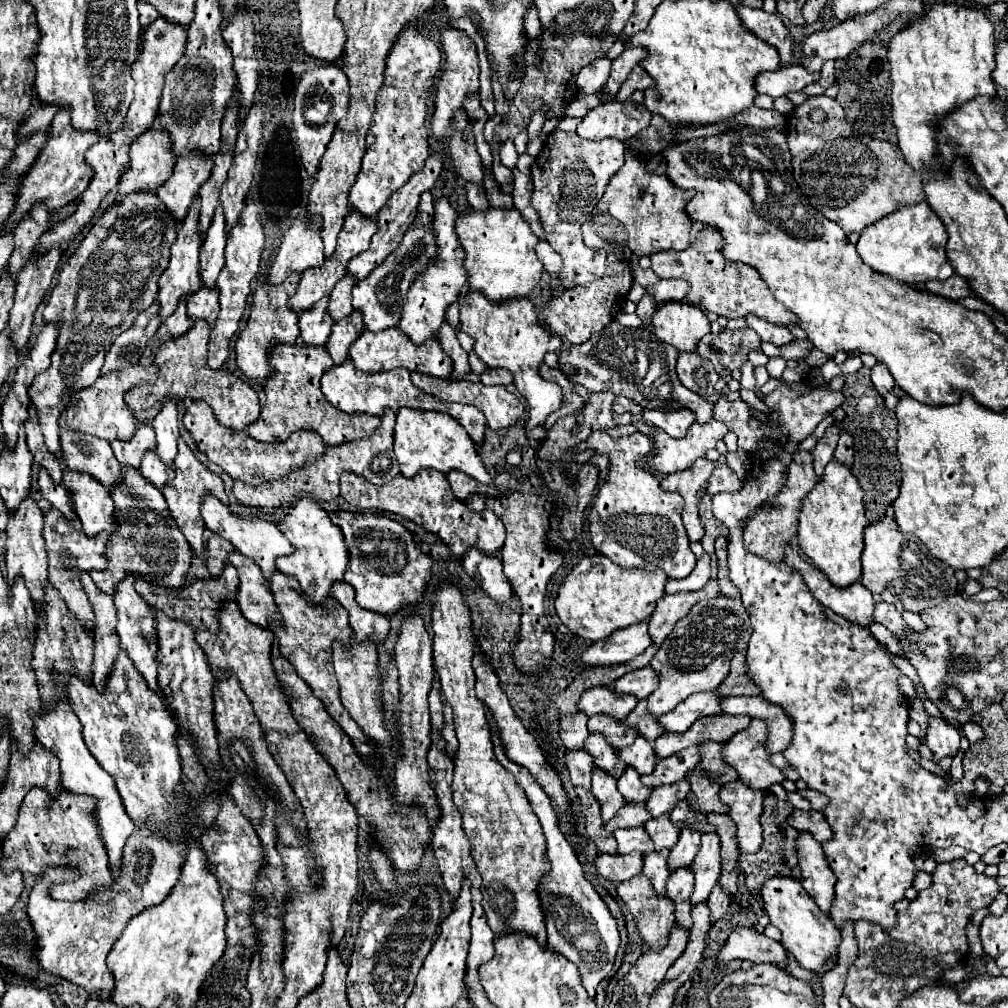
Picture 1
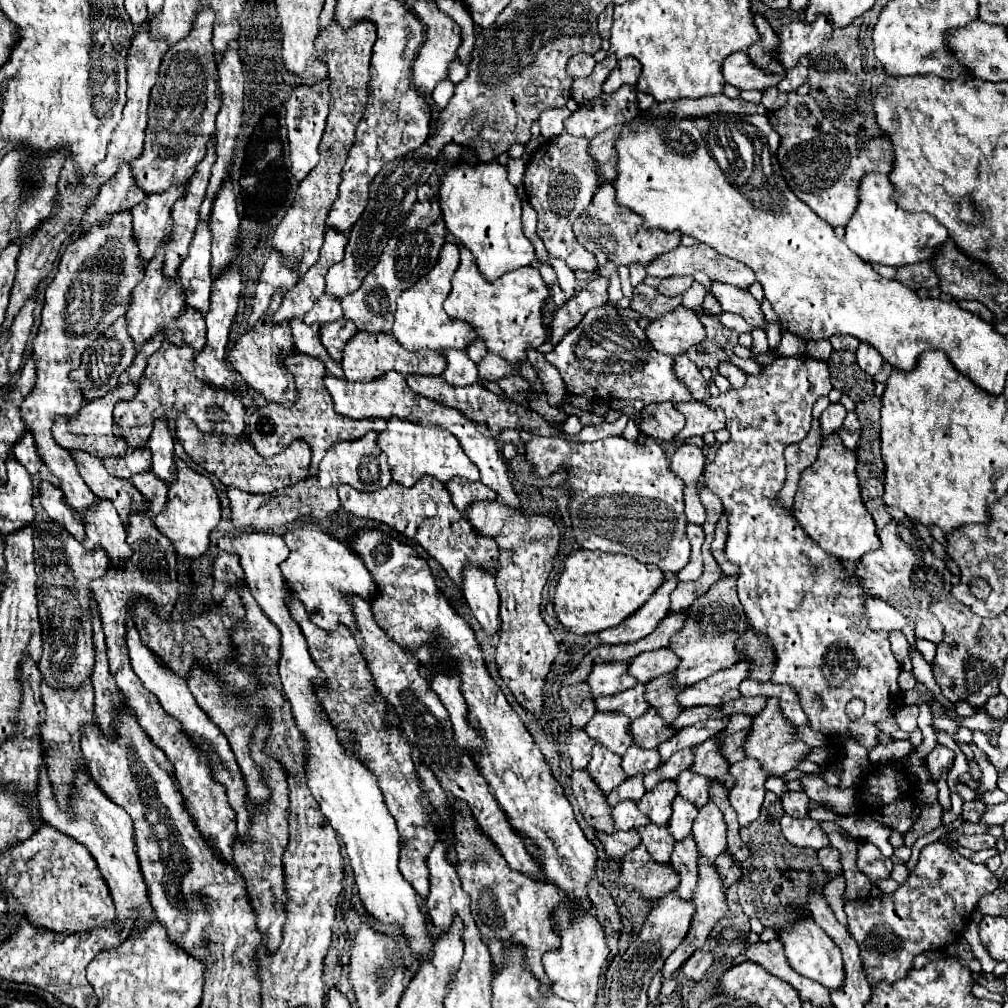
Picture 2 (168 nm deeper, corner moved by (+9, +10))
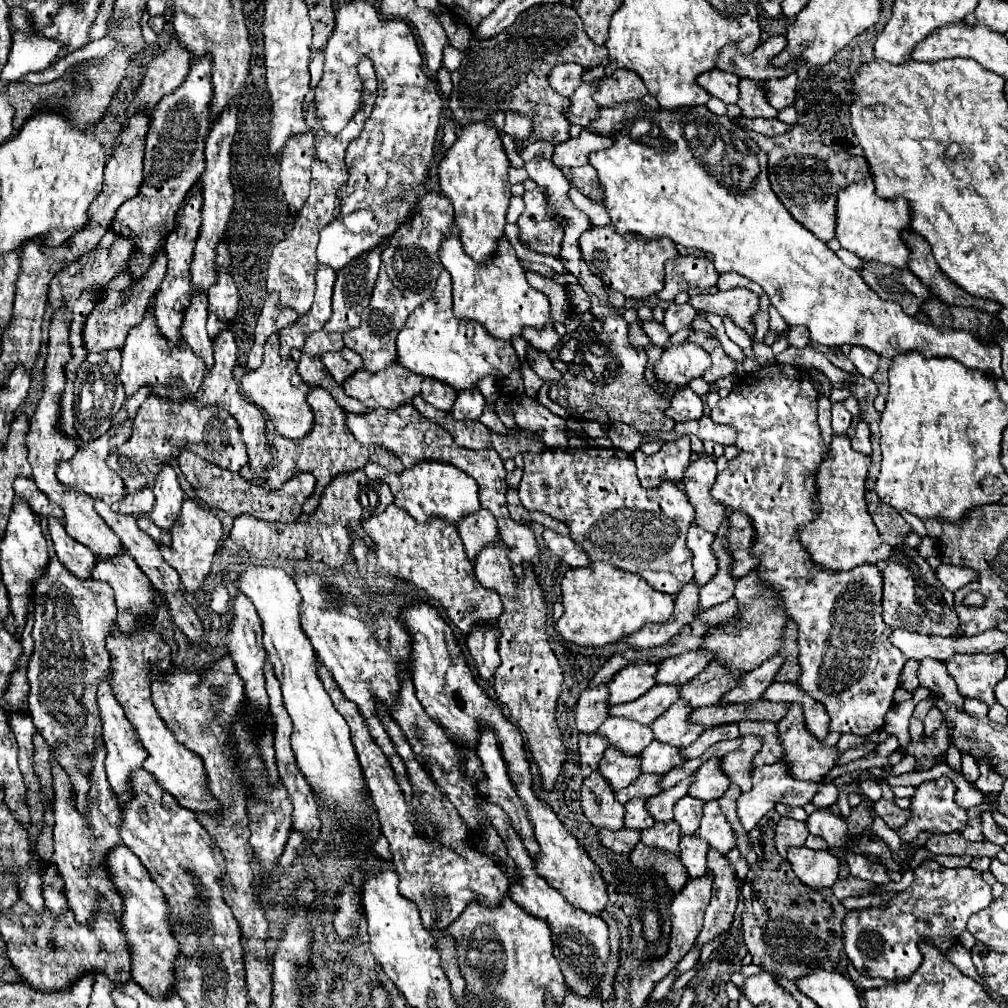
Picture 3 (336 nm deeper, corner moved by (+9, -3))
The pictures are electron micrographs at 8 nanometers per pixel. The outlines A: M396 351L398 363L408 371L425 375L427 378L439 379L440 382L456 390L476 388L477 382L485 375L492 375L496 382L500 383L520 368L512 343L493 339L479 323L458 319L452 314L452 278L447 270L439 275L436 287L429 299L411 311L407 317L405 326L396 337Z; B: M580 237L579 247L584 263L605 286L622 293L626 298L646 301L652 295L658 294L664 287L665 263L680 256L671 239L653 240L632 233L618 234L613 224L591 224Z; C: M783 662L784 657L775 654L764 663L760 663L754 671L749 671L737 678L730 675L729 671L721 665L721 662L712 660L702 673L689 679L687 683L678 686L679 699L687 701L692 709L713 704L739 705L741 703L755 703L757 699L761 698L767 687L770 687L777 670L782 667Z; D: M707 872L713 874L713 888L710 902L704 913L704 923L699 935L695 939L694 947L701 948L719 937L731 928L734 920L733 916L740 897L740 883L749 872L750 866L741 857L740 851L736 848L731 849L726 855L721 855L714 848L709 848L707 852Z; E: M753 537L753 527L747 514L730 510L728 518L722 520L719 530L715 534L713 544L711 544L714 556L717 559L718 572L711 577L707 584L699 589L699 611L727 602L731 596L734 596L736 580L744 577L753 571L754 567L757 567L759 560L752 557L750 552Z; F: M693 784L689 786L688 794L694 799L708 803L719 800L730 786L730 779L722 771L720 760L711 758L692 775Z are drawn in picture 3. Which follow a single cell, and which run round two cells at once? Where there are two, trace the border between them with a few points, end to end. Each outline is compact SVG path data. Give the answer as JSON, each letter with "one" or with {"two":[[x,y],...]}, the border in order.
{"A":"one","B":"one","C":{"two":[[738,678],[737,682],[719,698],[718,703]]},"D":{"two":[[726,856],[735,873],[735,879],[739,883]]},"E":{"two":[[728,518],[729,526],[723,539],[725,549],[730,556],[729,573],[735,580]]},"F":"one"}

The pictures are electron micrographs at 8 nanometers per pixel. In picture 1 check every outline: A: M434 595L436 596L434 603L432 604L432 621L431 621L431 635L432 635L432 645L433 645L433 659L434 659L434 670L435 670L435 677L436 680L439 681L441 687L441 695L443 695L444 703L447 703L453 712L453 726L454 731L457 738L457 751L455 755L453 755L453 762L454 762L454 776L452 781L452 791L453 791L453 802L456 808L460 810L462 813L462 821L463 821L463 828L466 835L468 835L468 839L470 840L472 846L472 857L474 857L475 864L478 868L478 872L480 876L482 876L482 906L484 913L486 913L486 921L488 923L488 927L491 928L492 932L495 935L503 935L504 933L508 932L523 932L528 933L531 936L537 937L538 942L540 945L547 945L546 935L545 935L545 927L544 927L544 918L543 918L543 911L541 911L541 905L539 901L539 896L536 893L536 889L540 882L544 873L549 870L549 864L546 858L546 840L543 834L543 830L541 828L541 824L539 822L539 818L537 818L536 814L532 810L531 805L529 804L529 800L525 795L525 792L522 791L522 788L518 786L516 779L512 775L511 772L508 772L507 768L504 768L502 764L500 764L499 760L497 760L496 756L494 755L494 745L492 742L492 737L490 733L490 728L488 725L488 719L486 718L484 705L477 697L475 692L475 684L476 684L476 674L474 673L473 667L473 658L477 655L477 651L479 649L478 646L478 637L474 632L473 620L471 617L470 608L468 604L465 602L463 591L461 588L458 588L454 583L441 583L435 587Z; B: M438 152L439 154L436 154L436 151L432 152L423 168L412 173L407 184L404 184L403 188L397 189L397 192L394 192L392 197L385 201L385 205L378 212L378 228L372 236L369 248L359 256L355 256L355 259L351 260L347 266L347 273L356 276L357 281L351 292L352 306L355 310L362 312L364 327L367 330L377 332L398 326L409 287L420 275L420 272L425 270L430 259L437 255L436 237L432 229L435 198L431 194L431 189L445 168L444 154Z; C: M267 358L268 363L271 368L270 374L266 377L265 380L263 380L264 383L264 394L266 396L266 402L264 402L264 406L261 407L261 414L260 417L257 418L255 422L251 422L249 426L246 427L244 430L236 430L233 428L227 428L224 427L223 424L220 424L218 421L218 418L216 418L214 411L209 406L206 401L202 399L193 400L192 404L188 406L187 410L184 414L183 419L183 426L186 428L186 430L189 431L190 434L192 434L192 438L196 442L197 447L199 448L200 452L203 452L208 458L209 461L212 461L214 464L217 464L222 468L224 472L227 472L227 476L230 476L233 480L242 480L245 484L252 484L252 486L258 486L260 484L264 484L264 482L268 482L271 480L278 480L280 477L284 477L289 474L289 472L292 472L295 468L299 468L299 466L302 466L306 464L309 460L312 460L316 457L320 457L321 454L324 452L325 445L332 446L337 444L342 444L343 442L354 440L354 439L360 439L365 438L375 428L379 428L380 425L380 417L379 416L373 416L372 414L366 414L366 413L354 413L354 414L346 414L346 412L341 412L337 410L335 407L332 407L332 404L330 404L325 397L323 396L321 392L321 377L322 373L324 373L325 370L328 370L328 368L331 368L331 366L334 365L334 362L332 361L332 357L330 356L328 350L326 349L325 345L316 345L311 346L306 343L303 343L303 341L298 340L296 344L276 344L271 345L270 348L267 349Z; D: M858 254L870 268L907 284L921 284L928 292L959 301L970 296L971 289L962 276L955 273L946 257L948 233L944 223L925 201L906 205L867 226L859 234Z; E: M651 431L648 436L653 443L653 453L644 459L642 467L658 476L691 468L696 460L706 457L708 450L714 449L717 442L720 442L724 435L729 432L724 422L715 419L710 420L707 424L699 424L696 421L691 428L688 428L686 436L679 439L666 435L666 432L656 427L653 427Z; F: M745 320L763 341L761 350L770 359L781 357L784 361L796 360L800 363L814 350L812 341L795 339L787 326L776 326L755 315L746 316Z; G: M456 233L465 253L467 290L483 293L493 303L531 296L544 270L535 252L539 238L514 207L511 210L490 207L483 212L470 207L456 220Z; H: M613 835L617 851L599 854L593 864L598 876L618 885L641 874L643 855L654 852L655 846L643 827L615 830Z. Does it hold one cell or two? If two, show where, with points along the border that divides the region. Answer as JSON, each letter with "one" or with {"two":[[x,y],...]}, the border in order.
{"A":"one","B":{"two":[[430,191],[425,190],[419,196],[415,215],[396,246],[376,267],[357,281]]},"C":{"two":[[244,429],[255,439],[272,441],[287,438],[294,430],[310,428],[325,444]]},"D":{"two":[[954,273],[943,280],[934,279],[922,284]]},"E":"one","F":{"two":[[795,339],[783,345],[775,345],[771,342],[763,341]]},"G":"one","H":{"two":[[616,853],[626,854],[638,851],[642,855]]}}

